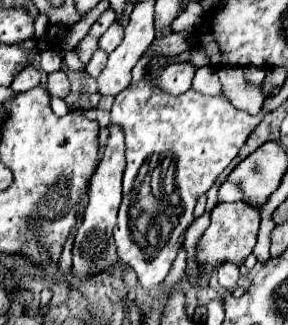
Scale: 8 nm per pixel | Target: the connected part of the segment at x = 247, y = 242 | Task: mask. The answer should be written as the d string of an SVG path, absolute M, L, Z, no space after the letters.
M235 201L235 203L217 203L211 211L211 225L207 231L201 235L197 243L197 267L199 275L189 275L189 283L195 287L209 287L209 279L213 271L219 267L219 263L235 263L241 265L253 251L257 243L257 229L259 229L259 213L249 207L245 201Z

